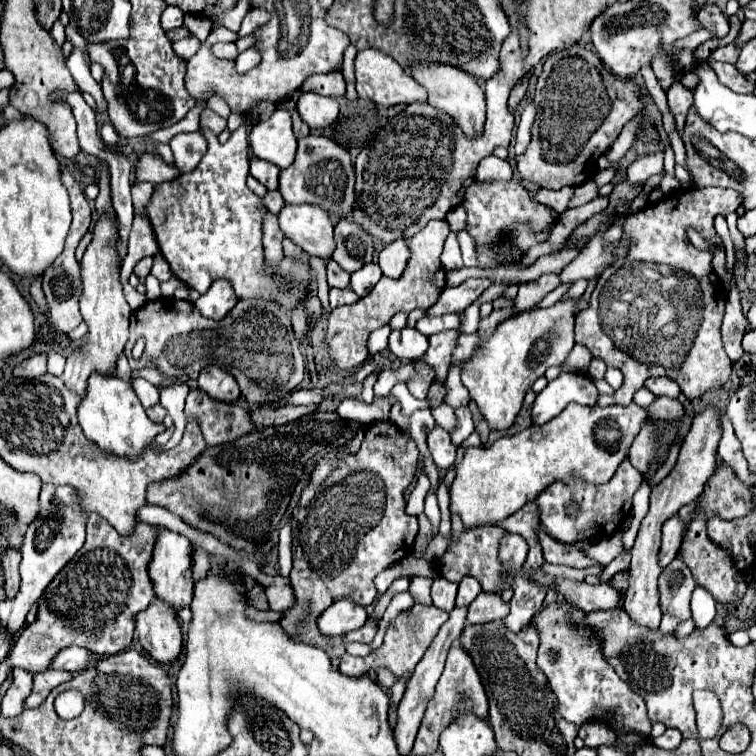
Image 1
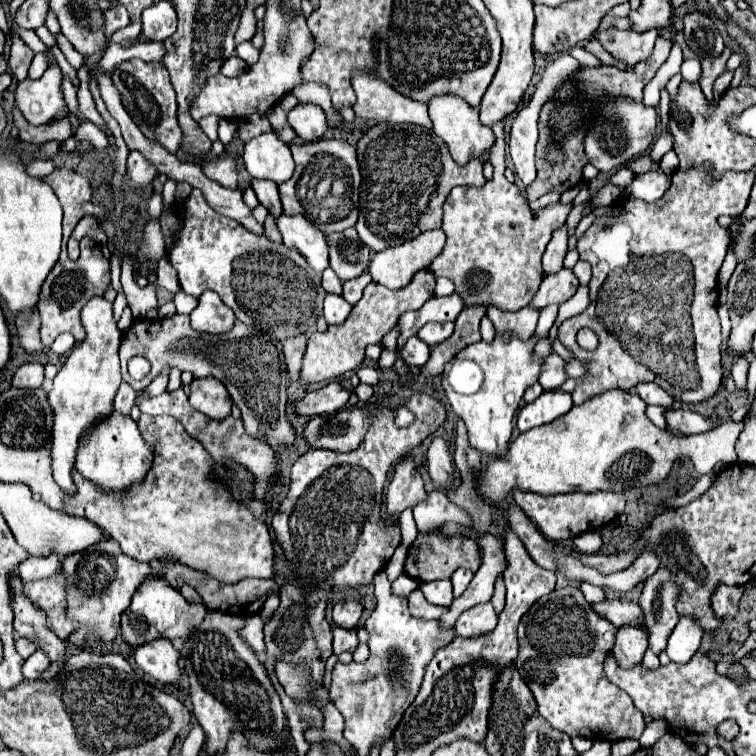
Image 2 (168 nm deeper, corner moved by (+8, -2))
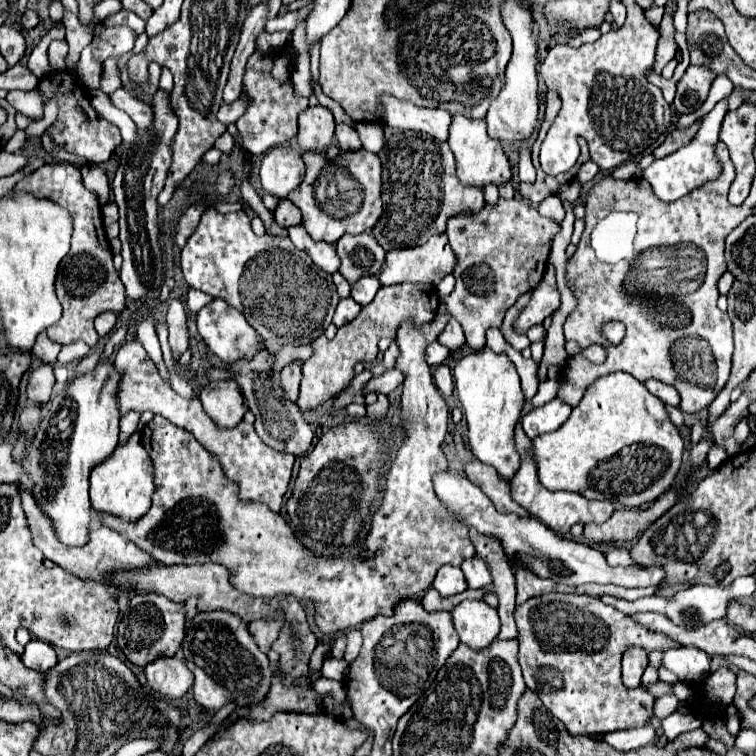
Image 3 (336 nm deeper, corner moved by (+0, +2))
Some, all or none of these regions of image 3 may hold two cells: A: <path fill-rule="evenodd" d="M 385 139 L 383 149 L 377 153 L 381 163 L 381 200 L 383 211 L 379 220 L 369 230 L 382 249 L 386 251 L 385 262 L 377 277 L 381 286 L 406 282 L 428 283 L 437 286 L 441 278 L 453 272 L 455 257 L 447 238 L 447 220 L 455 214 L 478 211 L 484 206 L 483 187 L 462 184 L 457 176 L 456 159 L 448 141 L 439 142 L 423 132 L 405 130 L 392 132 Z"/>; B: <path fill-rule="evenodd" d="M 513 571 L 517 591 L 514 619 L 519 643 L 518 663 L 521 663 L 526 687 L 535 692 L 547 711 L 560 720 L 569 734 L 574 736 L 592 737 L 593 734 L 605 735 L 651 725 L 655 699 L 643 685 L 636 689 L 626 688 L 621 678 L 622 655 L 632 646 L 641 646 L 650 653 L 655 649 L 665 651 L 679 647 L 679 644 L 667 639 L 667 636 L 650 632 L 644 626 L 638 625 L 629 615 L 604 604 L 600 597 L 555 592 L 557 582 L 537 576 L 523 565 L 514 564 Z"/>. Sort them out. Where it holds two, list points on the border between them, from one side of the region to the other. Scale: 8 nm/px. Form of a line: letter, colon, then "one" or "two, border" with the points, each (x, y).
A: two, border (445, 232), (435, 233), (418, 245), (399, 247), (386, 251)
B: two, border (554, 591), (530, 597), (517, 606)

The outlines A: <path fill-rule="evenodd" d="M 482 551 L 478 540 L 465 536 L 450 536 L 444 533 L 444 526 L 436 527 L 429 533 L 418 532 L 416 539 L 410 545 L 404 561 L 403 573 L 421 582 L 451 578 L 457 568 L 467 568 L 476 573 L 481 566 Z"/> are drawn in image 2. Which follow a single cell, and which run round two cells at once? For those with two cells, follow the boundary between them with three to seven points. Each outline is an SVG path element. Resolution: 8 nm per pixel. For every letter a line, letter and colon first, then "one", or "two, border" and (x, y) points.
A: one

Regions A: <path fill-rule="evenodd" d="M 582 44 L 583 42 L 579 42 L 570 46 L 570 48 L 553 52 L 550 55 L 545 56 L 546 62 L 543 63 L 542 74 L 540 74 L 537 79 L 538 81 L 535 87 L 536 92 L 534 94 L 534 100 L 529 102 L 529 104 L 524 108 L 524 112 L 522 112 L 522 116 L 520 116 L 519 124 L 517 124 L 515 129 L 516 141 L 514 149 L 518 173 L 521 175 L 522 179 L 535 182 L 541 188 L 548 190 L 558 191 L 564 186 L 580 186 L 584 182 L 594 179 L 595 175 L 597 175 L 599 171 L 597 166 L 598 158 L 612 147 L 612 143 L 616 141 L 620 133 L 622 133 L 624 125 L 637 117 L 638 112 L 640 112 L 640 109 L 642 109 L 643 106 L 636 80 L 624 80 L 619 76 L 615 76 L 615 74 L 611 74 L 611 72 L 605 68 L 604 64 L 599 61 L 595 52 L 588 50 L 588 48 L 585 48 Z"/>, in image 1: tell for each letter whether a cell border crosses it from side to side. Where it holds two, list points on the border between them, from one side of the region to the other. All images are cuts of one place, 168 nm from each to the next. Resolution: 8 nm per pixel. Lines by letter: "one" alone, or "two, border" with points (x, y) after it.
A: two, border (532, 102), (536, 105), (536, 114), (530, 126), (530, 141), (521, 154), (515, 155)

